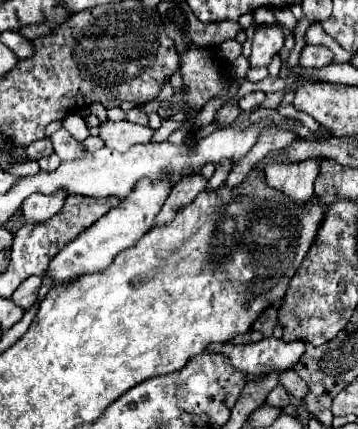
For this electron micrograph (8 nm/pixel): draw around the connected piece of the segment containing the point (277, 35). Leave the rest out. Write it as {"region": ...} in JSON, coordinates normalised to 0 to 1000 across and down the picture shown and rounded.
{"region":[[[732,58],[721,63],[721,77],[704,86],[704,128],[698,152],[704,156],[743,156],[754,152],[760,133],[793,110],[793,77],[782,58]]]}

